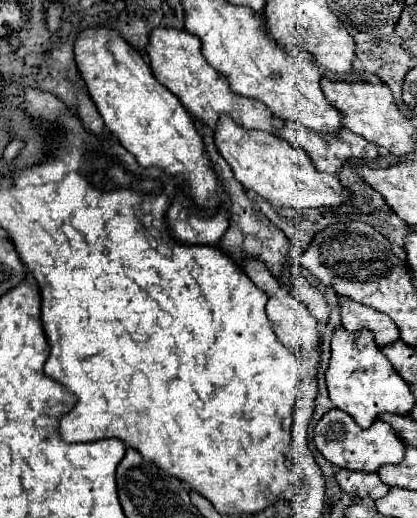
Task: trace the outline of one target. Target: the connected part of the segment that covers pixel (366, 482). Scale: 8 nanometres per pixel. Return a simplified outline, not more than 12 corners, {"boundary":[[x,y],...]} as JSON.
{"boundary":[[342,469],[336,481],[356,499],[376,501],[390,491],[376,473]]}

